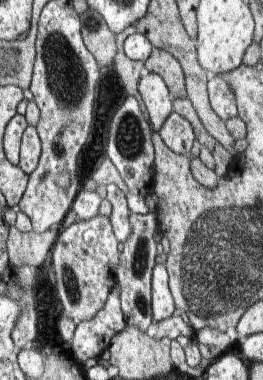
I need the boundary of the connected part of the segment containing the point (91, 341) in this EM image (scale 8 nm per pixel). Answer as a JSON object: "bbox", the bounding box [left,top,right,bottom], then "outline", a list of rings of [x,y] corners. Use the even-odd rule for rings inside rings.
{"bbox":[70,283,126,364],"outline":[[[117,283],[105,301],[105,307],[93,319],[76,325],[70,342],[75,361],[84,364],[88,359],[98,360],[106,349],[110,349],[114,337],[126,329],[120,295],[121,287]]]}

